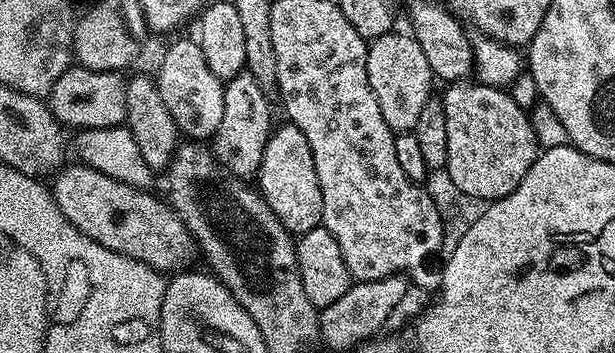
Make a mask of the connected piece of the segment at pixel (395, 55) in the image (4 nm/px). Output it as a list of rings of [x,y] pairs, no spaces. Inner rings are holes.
[[[393,29],[387,35],[370,40],[367,72],[369,85],[377,97],[377,105],[381,105],[381,117],[385,117],[385,125],[389,125],[396,133],[414,132],[417,117],[421,117],[421,108],[433,95],[433,76],[429,61],[425,58],[421,45],[417,45],[414,35],[398,35],[398,30]]]

